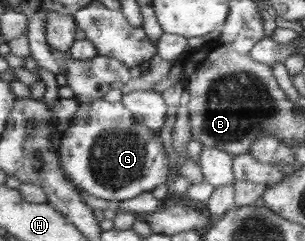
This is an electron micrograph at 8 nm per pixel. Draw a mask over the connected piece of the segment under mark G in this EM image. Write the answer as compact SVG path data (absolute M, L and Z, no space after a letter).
M102 98L94 102L79 103L72 124L68 129L63 130L58 148L62 171L87 195L119 202L136 198L143 193L152 192L167 181L169 158L159 135L159 132L142 126L122 101L112 103Z

